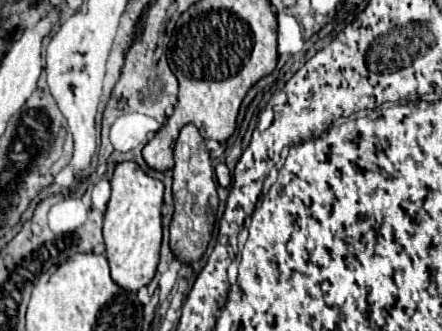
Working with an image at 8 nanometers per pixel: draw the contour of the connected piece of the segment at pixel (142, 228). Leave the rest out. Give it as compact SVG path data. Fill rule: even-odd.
M120 162L114 168L112 196L104 214L104 244L112 280L126 290L140 290L156 274L162 244L162 194L164 184L150 178L136 162Z

